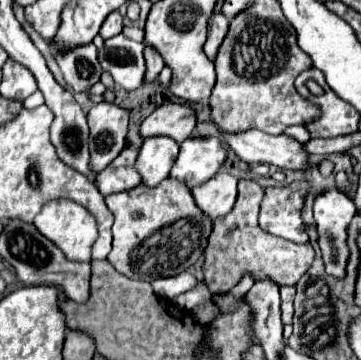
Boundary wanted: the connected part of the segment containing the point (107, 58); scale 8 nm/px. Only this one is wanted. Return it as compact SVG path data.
M118 34L104 42L98 58L102 68L112 74L120 88L136 90L144 84L146 64L142 56L142 42L134 42L124 34Z

